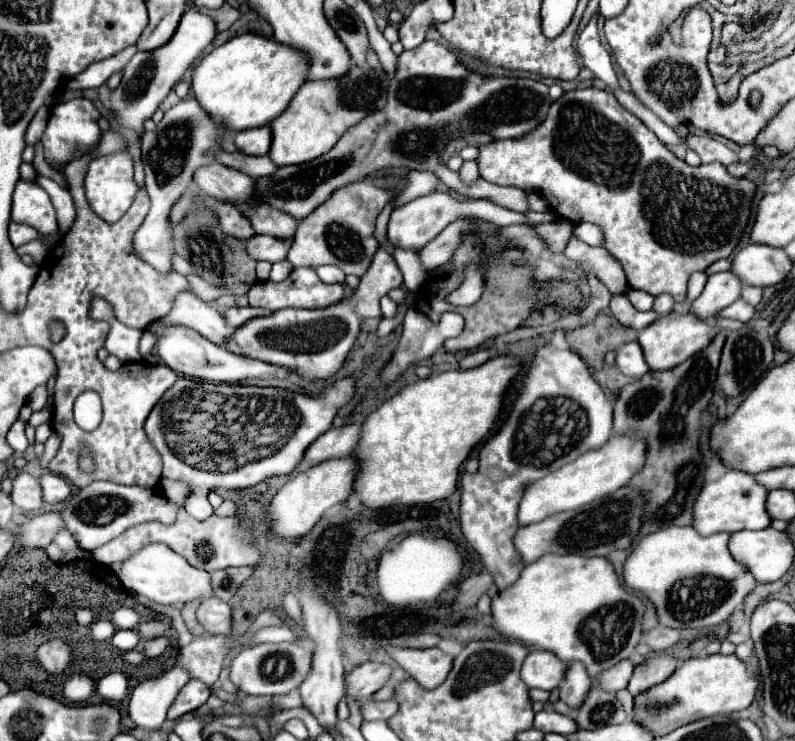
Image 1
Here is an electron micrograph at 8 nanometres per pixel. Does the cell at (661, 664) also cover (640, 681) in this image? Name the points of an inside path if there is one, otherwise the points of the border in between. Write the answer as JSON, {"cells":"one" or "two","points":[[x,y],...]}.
{"cells":"one","points":[[649,672]]}

